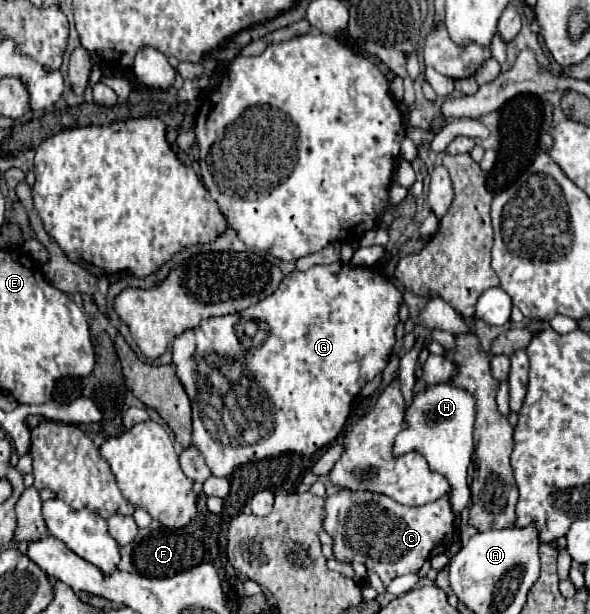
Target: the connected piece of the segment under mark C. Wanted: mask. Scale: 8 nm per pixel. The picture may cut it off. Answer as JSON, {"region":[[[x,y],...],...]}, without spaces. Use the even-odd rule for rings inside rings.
{"region":[[[342,489],[336,495],[326,497],[324,511],[326,511],[324,529],[334,539],[332,551],[334,551],[336,561],[338,563],[350,563],[350,565],[362,563],[362,565],[366,565],[368,571],[374,571],[386,585],[398,575],[416,573],[422,567],[422,563],[432,557],[432,551],[436,547],[438,547],[438,551],[442,551],[446,547],[444,543],[450,543],[448,537],[454,537],[454,513],[452,513],[448,495],[432,501],[432,503],[426,503],[422,507],[406,507],[406,505],[392,501],[386,495],[376,495],[372,491]]]}

